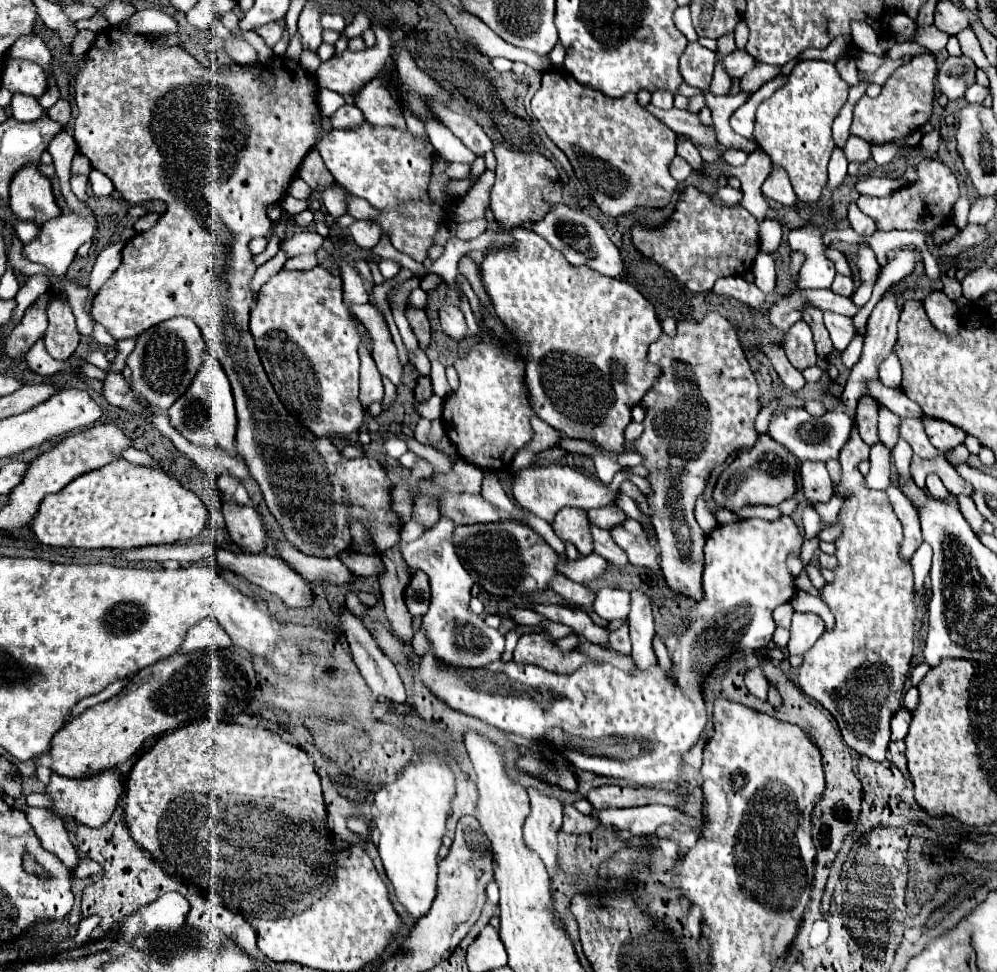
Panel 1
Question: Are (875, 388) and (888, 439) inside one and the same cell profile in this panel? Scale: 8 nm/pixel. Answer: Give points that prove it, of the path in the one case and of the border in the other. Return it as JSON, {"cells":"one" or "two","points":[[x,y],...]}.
{"cells":"two","points":[[880,405],[884,405],[885,407],[887,407],[887,409],[894,411],[894,413],[900,415],[901,419],[903,419]]}

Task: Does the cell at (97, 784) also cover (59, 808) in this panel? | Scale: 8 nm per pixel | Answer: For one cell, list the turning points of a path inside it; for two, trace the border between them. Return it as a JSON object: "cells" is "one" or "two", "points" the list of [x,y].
{"cells":"one","points":[[83,800]]}

